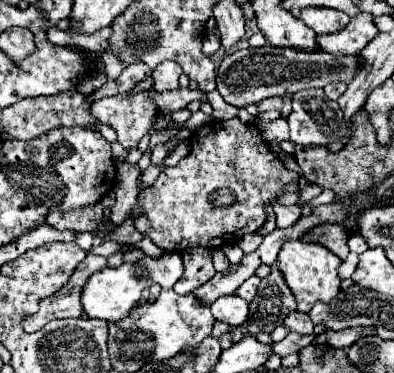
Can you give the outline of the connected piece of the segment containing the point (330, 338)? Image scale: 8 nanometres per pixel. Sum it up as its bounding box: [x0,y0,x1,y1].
[316,327,376,349]

